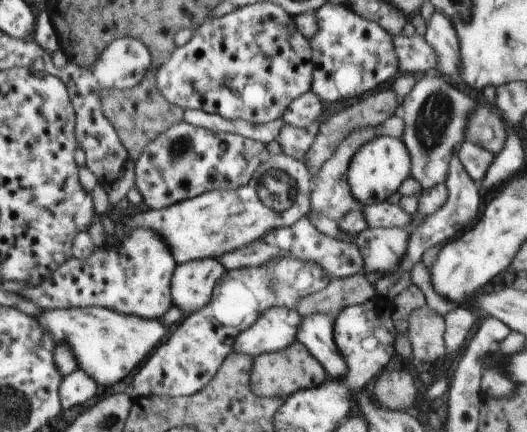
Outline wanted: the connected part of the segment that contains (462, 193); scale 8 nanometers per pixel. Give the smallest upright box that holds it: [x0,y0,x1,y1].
[394,152,482,272]

